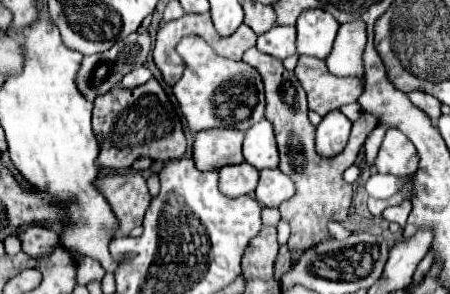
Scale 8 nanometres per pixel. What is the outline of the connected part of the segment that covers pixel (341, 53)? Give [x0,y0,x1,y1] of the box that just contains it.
[326,22,367,80]

